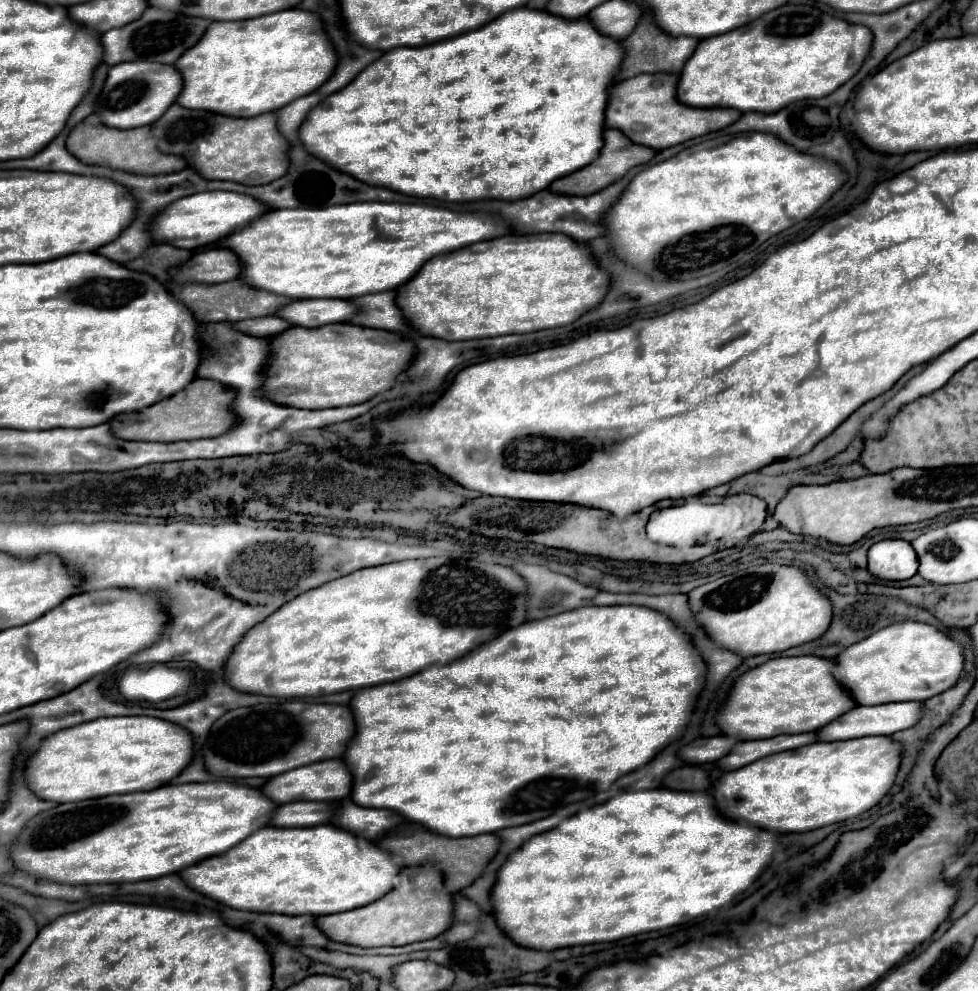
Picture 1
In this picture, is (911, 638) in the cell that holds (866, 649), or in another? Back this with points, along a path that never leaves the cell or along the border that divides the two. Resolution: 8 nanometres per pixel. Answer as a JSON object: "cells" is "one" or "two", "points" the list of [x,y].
{"cells":"one","points":[[887,643]]}

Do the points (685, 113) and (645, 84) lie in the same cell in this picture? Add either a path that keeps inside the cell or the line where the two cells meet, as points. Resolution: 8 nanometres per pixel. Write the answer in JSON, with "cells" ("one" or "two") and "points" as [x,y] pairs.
{"cells":"one","points":[[640,105],[637,96],[625,92]]}

